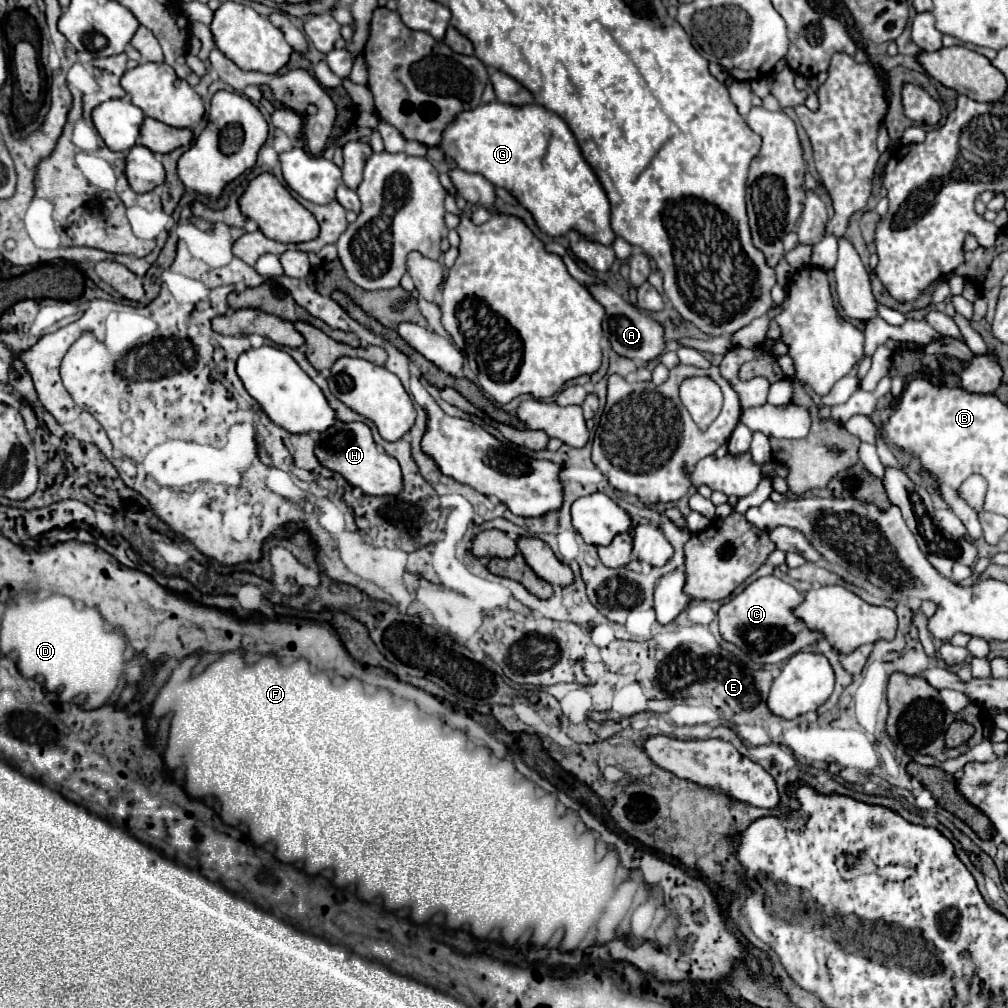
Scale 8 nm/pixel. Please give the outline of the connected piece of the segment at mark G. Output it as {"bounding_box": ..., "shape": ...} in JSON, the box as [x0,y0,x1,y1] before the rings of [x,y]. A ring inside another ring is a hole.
{"bounding_box":[440,102,616,246],"shape":[[[500,102],[482,104],[456,116],[446,128],[440,148],[460,170],[482,174],[494,186],[506,188],[548,236],[558,238],[576,230],[584,240],[612,246],[616,234],[610,228],[606,192],[584,160],[570,128],[554,112],[538,104],[522,108]]]}

